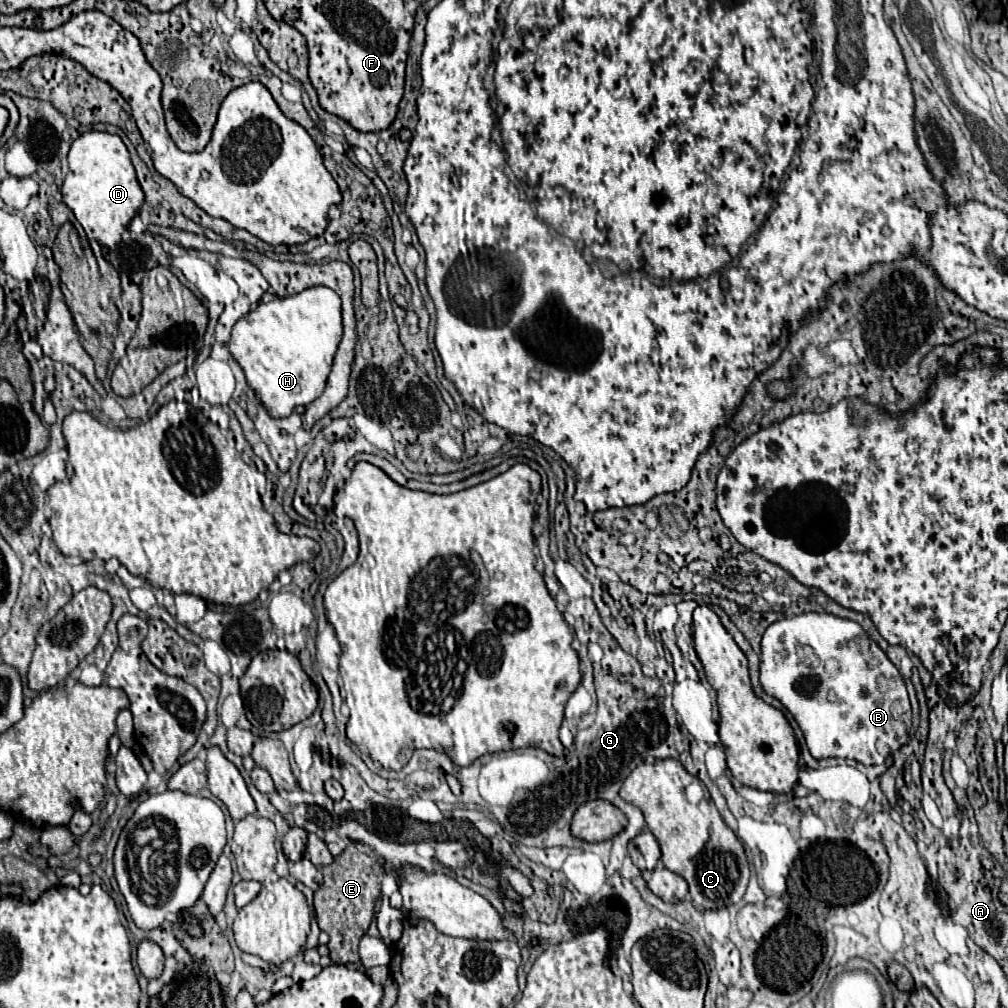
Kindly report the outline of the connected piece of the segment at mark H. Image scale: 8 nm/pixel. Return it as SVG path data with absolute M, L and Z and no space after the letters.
M313 286L299 294L287 298L275 298L271 302L259 302L255 310L239 318L233 326L229 352L243 368L247 384L255 390L257 398L265 406L271 418L285 418L297 408L311 404L323 394L327 376L331 372L333 356L341 342L343 324L341 324L341 298L327 286Z

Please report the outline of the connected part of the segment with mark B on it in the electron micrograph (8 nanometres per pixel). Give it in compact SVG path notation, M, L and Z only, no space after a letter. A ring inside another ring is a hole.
M807 612L773 622L761 642L761 686L795 718L813 758L851 758L861 764L883 764L909 736L911 704L905 682L887 654L869 638L861 624L833 614Z

